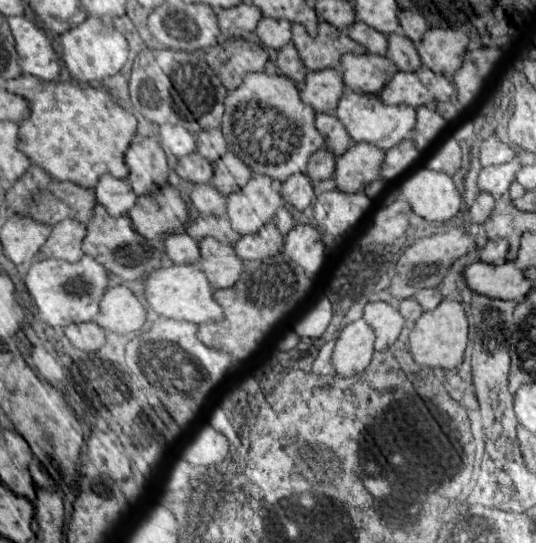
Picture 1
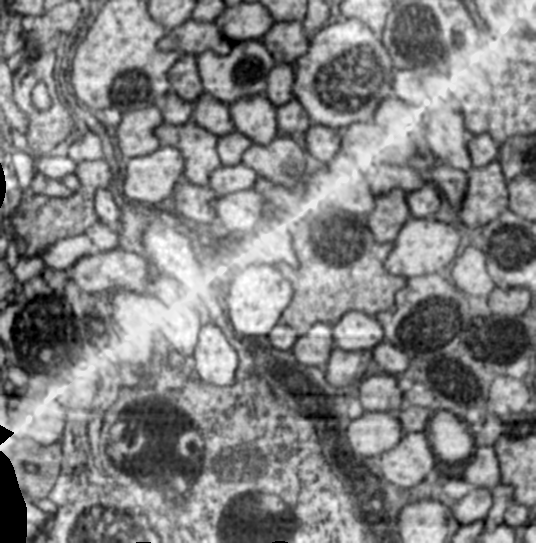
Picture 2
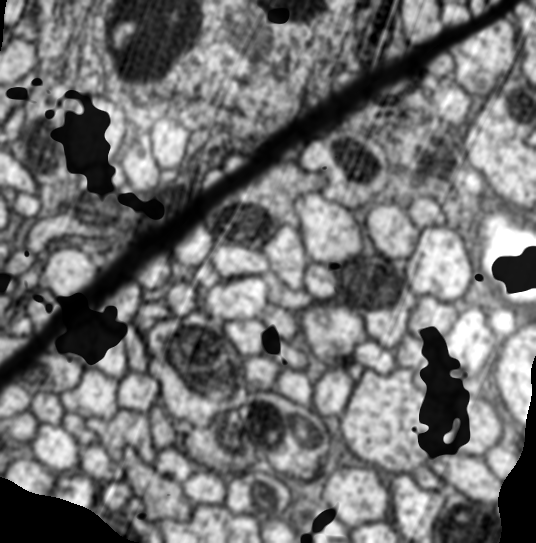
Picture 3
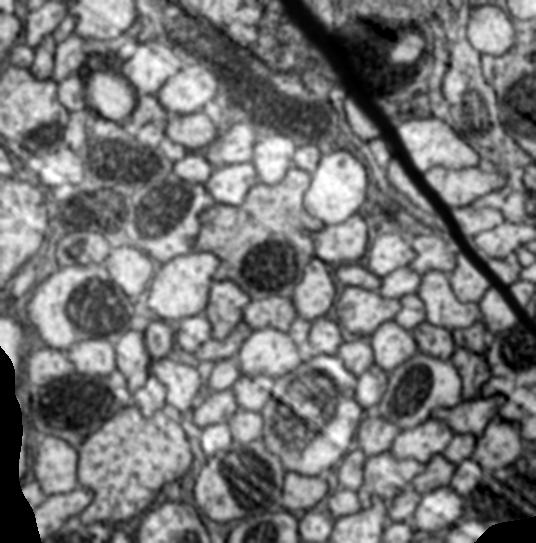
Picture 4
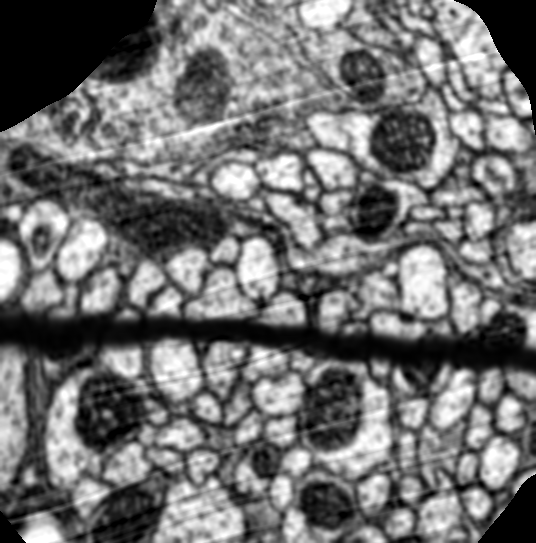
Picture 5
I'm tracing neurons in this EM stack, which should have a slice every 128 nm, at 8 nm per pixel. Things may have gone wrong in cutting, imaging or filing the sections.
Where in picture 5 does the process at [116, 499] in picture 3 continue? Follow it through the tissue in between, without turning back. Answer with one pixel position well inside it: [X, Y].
[478, 504]

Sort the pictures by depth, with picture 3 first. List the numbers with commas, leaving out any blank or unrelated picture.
3, 1, 2, 4, 5

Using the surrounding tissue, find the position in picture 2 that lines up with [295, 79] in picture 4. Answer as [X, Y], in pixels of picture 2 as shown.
[286, 411]

